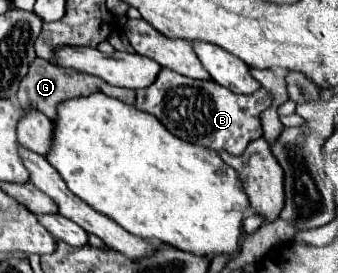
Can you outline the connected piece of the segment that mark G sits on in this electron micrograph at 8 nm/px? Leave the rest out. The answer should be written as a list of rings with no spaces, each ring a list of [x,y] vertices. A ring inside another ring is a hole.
[[[34,59],[34,63],[30,65],[30,71],[28,75],[20,81],[20,89],[16,93],[16,99],[20,103],[22,109],[38,109],[42,113],[46,113],[46,117],[50,117],[50,121],[54,121],[56,117],[56,109],[62,101],[68,101],[68,99],[74,99],[74,97],[86,97],[90,93],[104,93],[108,97],[114,97],[114,99],[120,99],[128,105],[134,105],[136,101],[136,93],[132,93],[130,89],[122,89],[122,87],[112,87],[108,85],[106,81],[94,77],[94,75],[88,75],[88,73],[78,73],[76,69],[62,69],[62,67],[56,67],[44,59]]]

